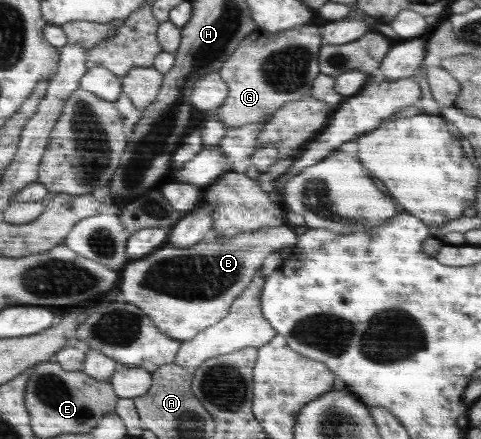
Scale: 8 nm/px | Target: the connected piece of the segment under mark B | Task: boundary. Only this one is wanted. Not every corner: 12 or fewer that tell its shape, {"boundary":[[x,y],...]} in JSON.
{"boundary":[[286,225],[166,244],[127,263],[119,291],[167,336],[230,312]]}

